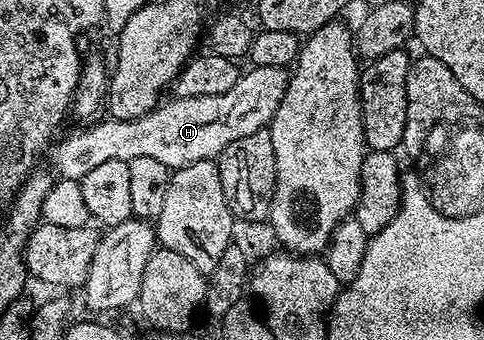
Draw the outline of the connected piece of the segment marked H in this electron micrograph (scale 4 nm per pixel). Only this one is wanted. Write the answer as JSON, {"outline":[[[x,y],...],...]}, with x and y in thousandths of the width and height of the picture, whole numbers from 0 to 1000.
{"outline":[[[514,194],[498,218],[492,250],[469,274],[450,274],[450,285],[355,285],[349,303],[333,300],[316,326],[283,350],[209,347],[176,371],[182,374],[176,385],[136,400],[105,435],[105,500],[122,524],[165,529],[186,509],[186,497],[217,474],[267,479],[277,462],[318,462],[318,474],[335,474],[335,485],[362,497],[401,474],[446,468],[475,415],[543,385],[560,365],[595,259],[597,229],[597,212],[583,197]]]}

